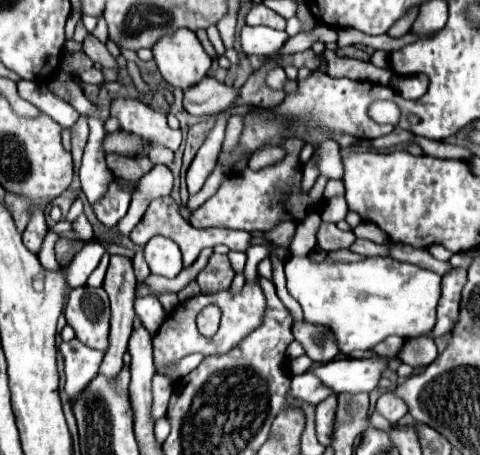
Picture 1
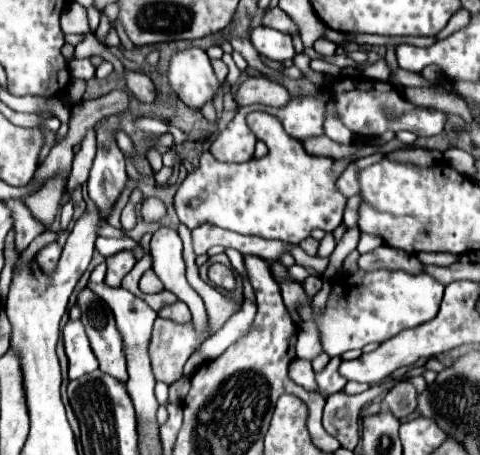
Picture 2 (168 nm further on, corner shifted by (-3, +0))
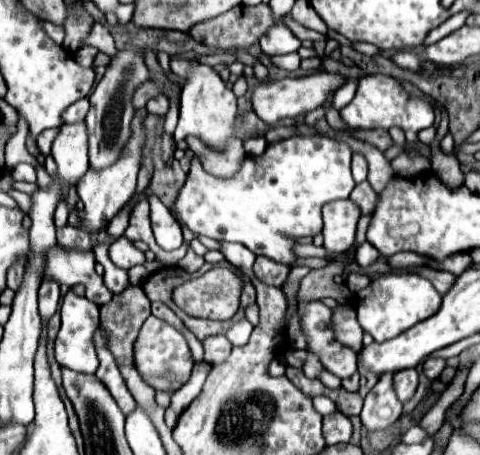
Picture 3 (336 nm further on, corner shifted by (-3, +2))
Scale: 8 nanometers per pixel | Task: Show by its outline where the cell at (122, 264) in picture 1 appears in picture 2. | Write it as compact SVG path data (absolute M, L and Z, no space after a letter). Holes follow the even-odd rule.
M121 250L113 256L107 258L107 276L105 276L105 282L111 284L111 286L121 286L121 280L123 276L135 266L135 256L131 250Z

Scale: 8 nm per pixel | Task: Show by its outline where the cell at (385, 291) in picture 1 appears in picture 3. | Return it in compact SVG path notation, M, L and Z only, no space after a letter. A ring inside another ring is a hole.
M387 274L371 280L367 288L357 292L357 320L363 332L371 334L375 342L385 342L395 338L399 332L405 332L413 324L427 320L441 306L442 296L433 288L433 284L417 274Z

